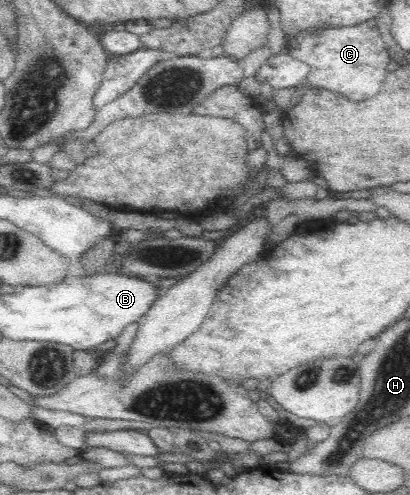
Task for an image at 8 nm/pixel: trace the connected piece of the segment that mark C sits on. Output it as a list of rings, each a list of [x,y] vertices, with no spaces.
[[[372,18],[353,26],[328,26],[317,32],[301,31],[286,38],[284,50],[310,66],[306,81],[312,88],[338,91],[352,101],[364,101],[380,91],[384,75],[389,72],[386,67],[391,58],[385,45],[378,23]]]

